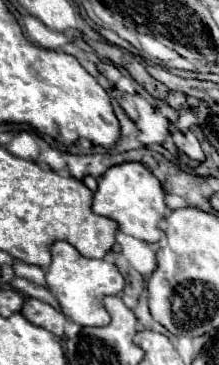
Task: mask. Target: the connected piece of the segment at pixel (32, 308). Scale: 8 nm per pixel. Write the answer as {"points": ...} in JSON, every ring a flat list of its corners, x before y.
{"points":[[27,299,21,313,33,323,33,325,39,325,39,327,45,327,47,331,51,331,53,335,57,337,63,337,65,331,65,323,67,323,67,317,63,315,63,311,57,311,55,307,51,307,49,303,43,303,39,299]]}

